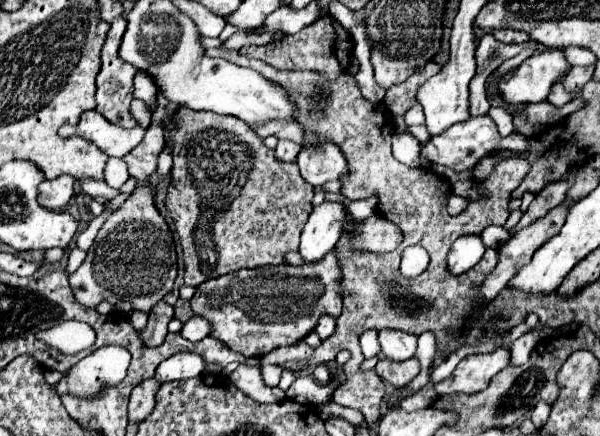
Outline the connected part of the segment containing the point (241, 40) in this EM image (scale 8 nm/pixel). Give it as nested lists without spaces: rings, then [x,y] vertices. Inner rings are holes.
[[[237,30],[229,40],[223,42],[223,48],[243,48],[243,46],[249,46],[249,44],[269,44],[275,40],[277,34],[263,34],[263,36],[255,36],[255,34],[249,34],[249,32],[241,32]]]

